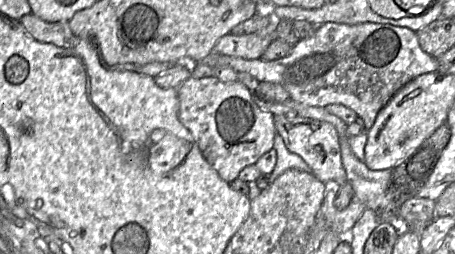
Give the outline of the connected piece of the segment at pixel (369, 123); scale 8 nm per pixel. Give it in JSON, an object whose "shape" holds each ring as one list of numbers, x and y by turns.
{"shape":[[333,22,322,24,317,27,312,37,301,39,294,45,288,56,274,61,265,61,262,58,246,60,213,52,198,63,213,68,230,67,237,73,250,74,259,82,279,84,289,93,292,100,309,106,344,105,356,112,367,129,373,126,379,111,403,86,422,74,438,70,437,59,422,50,417,32,407,27,371,22,355,25]]}

